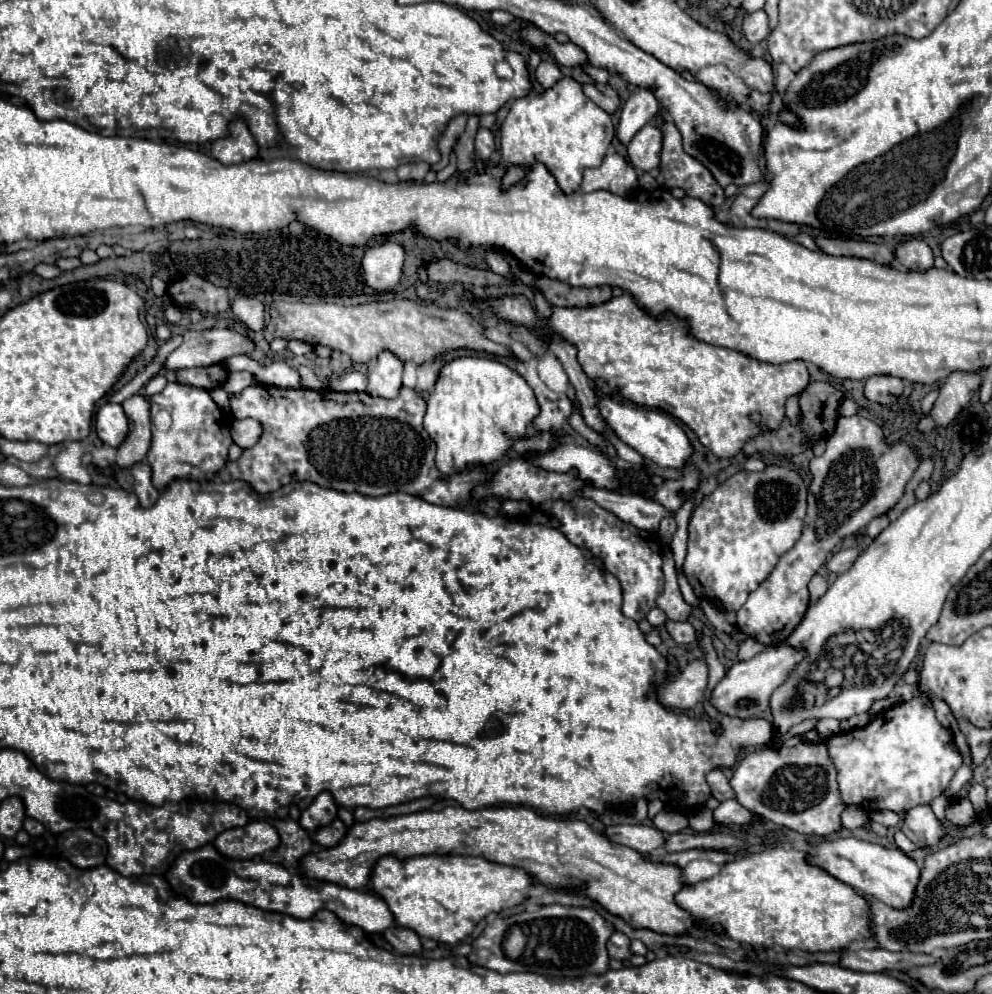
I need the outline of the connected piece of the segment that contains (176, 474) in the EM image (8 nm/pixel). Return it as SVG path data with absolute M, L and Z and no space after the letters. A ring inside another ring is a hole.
M169 382L161 392L151 398L151 424L153 442L147 460L153 468L153 484L159 492L165 492L173 480L213 480L225 466L229 446L233 444L229 434L229 422L225 420L223 412L213 402L207 390Z

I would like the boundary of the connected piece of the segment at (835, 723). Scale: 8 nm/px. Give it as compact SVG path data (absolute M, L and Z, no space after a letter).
M826 718L819 721L816 726L816 729L825 734L827 737L837 734L836 731L839 731L841 722L836 719Z

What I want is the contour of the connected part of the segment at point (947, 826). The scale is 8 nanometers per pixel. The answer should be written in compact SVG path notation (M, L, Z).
M927 804L911 808L903 822L903 832L917 848L937 846L941 838L945 838L945 836L955 838L961 834L961 830L963 830L961 826L949 822L947 818L943 818L943 820L937 818L933 814L931 806L927 806Z

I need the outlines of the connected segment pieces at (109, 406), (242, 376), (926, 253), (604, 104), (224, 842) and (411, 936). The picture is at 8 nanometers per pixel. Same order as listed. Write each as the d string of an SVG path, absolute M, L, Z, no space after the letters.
M113 402L103 404L95 416L95 428L105 444L119 448L129 434L129 420L123 412L123 406Z
M229 372L227 384L223 384L223 388L225 388L229 394L239 394L239 392L243 392L245 388L255 386L255 384L259 384L259 382L257 382L255 376L249 374L249 372Z
M921 238L899 242L893 254L895 254L895 266L905 270L927 270L933 266L933 252L929 244Z
M583 84L583 90L585 90L585 96L591 98L597 106L601 106L605 112L613 114L619 108L619 96L615 92L613 94L601 94L593 84Z
M249 822L245 828L229 828L215 838L215 848L231 860L251 860L277 848L279 834L267 822Z
M387 928L383 932L385 940L401 954L421 954L421 938L409 928Z

